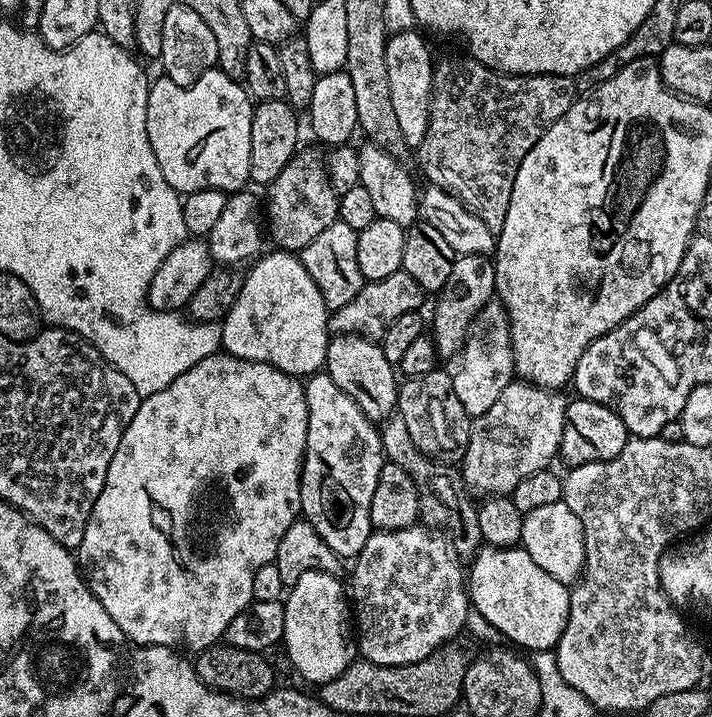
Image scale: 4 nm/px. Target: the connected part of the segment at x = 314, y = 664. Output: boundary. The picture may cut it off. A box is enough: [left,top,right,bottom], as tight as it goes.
[283,569,356,684]

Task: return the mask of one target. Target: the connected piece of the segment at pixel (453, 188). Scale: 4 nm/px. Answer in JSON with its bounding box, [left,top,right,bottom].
[418,54,578,233]

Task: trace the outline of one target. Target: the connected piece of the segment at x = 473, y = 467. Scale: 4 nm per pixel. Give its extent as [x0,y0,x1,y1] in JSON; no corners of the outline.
[462,378,570,494]

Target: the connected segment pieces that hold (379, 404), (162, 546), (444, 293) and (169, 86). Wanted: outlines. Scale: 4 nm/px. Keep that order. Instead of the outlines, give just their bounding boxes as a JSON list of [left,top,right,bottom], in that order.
[[324,334,398,422],[78,354,308,654],[430,255,496,357],[146,67,254,194]]

